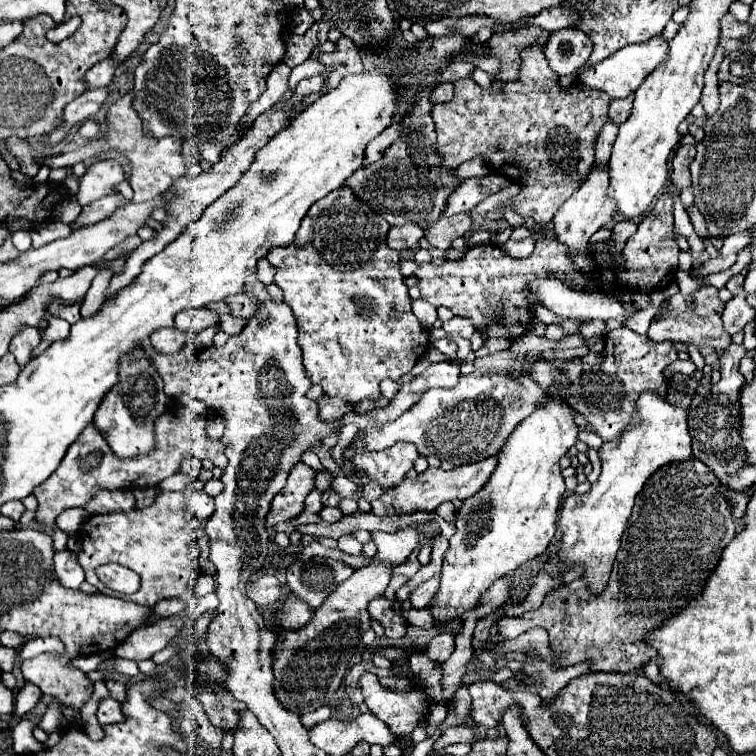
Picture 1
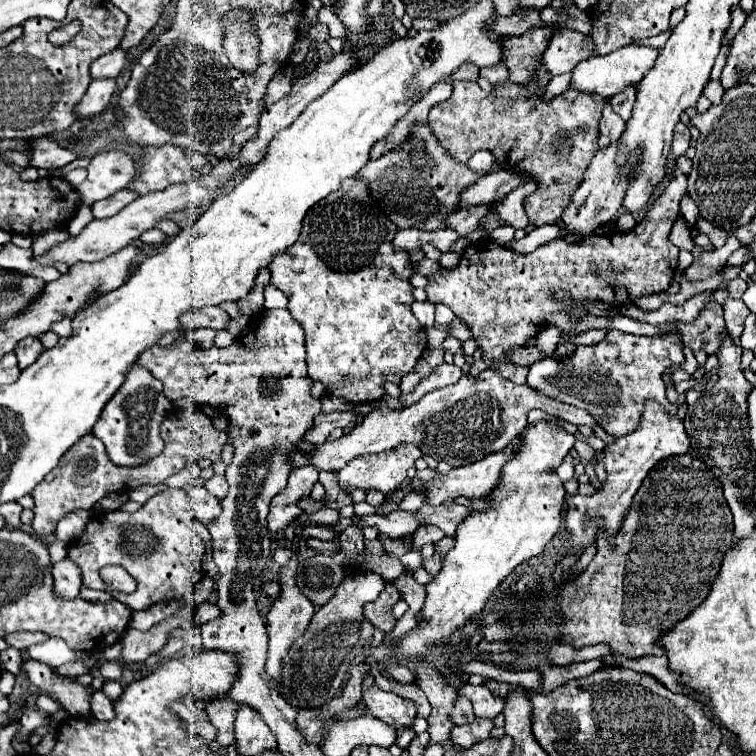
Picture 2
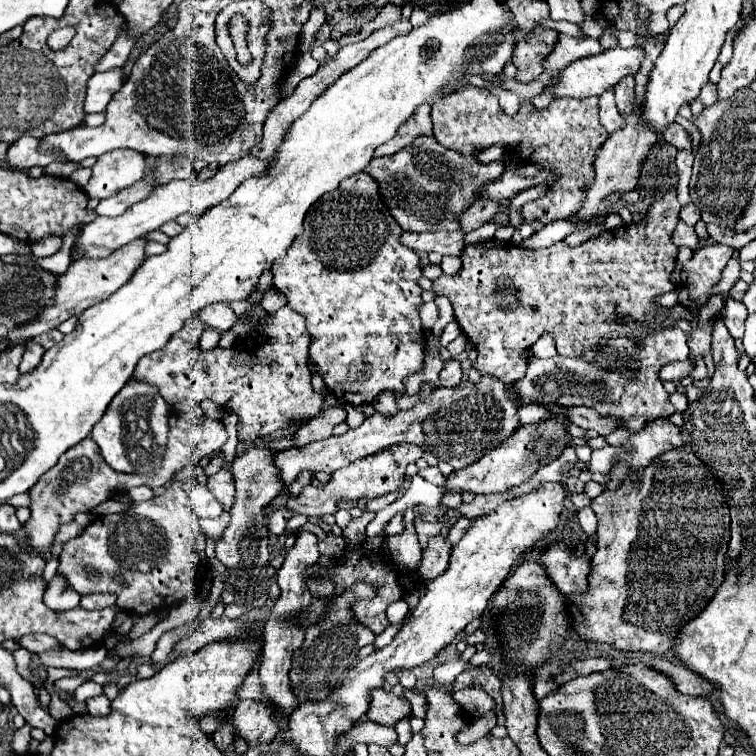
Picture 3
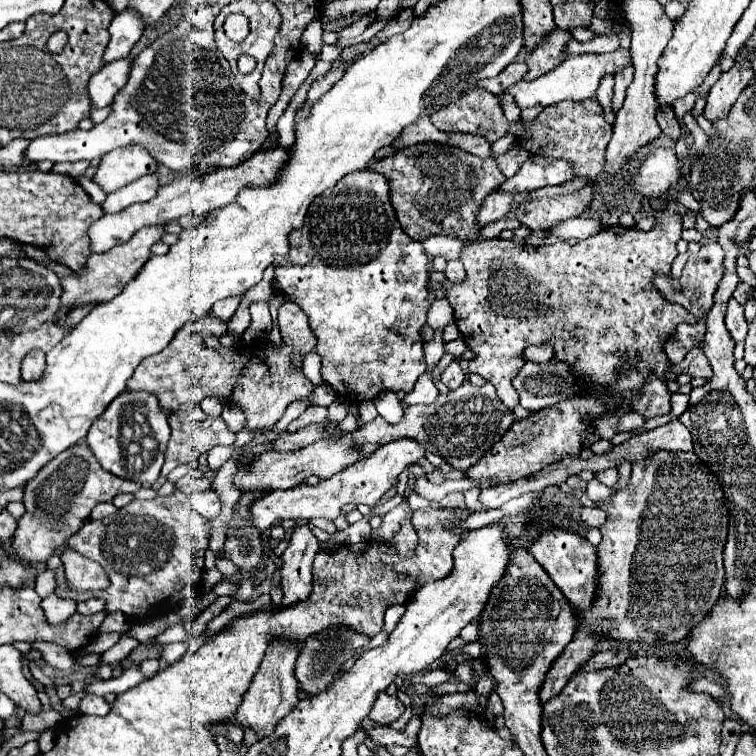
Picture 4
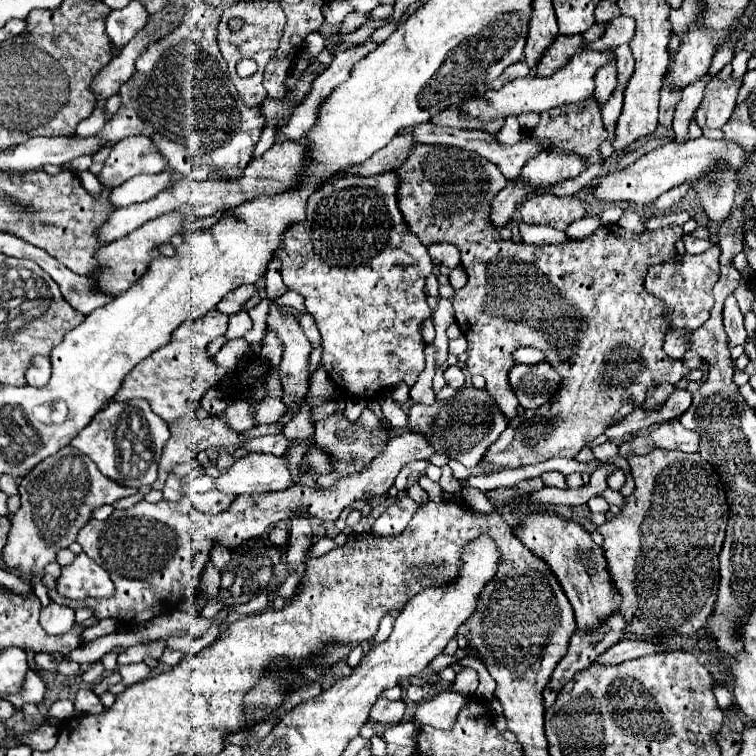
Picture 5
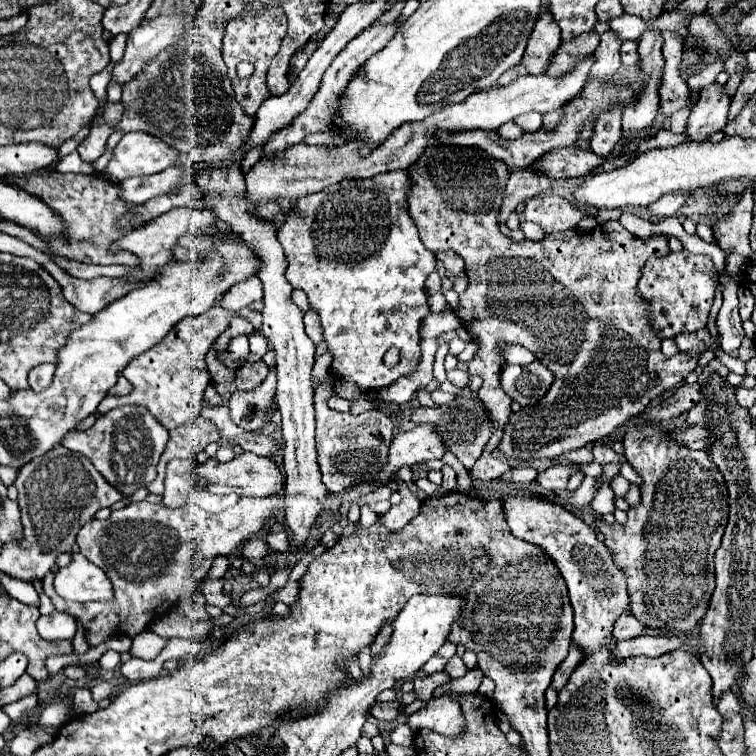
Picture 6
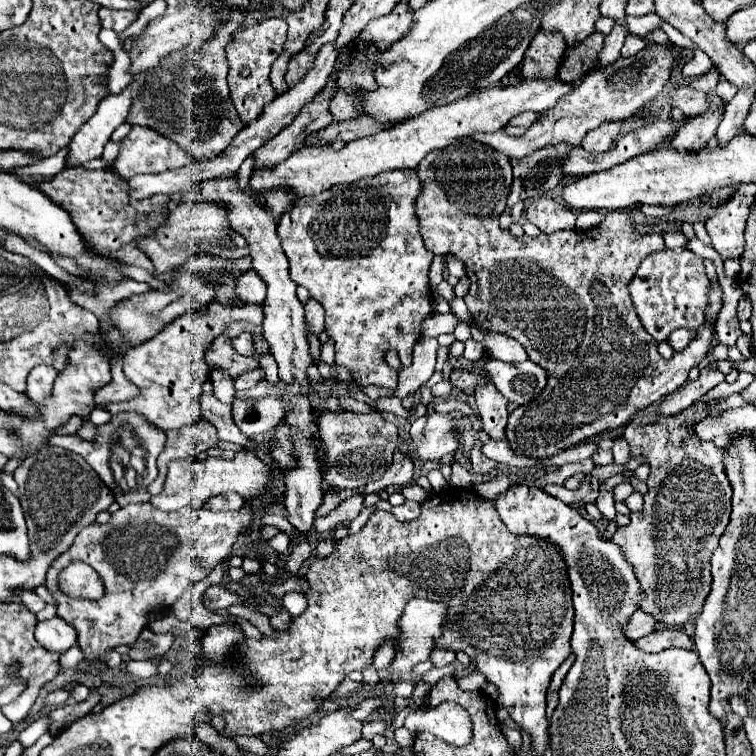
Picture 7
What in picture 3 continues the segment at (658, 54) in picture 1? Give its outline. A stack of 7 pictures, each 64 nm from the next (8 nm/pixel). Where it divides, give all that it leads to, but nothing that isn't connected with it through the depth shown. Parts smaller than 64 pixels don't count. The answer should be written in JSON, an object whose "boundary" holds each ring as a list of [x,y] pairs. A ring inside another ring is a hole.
{"boundary":[[[612,48],[612,50],[606,50],[602,54],[596,54],[596,56],[588,56],[588,58],[580,58],[576,62],[572,62],[566,70],[562,70],[558,74],[558,80],[560,84],[558,86],[552,86],[552,82],[548,84],[554,92],[554,96],[574,96],[574,98],[586,98],[586,96],[600,96],[604,94],[606,90],[612,90],[622,78],[626,76],[636,76],[636,72],[640,70],[640,64],[644,60],[644,50],[640,48],[630,48],[630,50],[624,50],[624,48]]]}

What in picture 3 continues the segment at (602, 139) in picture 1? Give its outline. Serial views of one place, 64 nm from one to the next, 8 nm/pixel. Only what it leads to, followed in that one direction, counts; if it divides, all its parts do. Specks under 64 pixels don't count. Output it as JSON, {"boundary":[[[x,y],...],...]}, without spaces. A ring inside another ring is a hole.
{"boundary":[[[606,92],[600,96],[600,124],[604,126],[608,136],[624,128],[624,118],[618,114],[618,108],[614,104],[614,92]]]}

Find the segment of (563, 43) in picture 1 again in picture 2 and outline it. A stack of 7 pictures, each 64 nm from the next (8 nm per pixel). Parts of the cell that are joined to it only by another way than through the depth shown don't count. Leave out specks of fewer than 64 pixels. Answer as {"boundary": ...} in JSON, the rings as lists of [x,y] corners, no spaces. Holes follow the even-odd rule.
{"boundary":[[[554,30],[546,52],[542,54],[544,66],[552,76],[572,72],[576,64],[588,60],[594,52],[594,42],[588,34],[576,30]]]}

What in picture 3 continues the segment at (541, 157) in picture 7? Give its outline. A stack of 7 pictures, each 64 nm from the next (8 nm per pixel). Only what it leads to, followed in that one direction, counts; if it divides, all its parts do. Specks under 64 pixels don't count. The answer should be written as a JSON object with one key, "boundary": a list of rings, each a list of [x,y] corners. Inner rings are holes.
{"boundary":[[[476,200],[472,204],[472,208],[468,208],[468,212],[464,212],[460,216],[460,228],[462,232],[472,232],[478,226],[486,224],[496,212],[502,210],[502,204],[498,200]]]}

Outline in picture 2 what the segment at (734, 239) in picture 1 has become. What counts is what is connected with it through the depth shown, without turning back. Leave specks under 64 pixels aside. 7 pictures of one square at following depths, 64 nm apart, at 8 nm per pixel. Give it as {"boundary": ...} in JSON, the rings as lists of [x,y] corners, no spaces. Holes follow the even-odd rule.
{"boundary":[[[730,236],[726,240],[726,244],[722,248],[716,248],[716,250],[710,250],[710,252],[702,252],[700,258],[696,258],[690,268],[684,270],[684,274],[692,280],[704,280],[716,272],[722,270],[722,266],[726,264],[726,260],[732,256],[732,252],[736,252],[740,248],[740,240],[736,236]]]}

